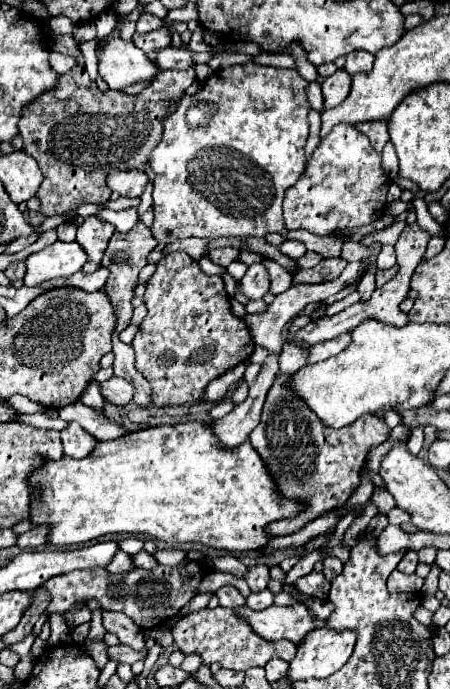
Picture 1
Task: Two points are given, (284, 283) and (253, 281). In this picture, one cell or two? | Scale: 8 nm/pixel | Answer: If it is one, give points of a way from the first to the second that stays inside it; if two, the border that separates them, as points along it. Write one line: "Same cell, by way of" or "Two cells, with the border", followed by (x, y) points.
Two cells, with the border (263, 261), (265, 267), (267, 268), (267, 271), (269, 272), (270, 277), (269, 292)

